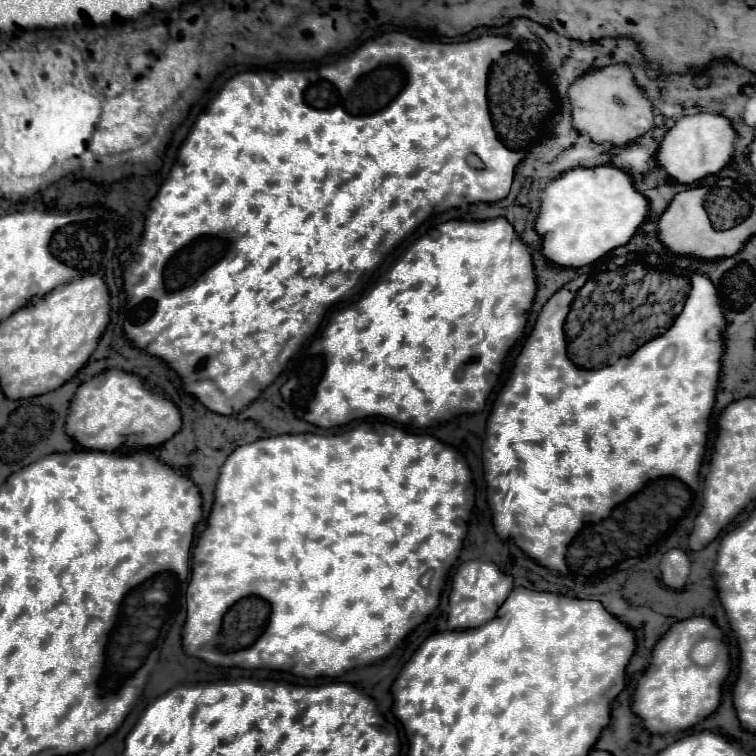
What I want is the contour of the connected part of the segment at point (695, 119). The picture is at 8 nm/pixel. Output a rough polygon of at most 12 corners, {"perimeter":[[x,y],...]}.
{"perimeter":[[722,115],[682,117],[658,167],[692,185],[730,161],[736,131]]}

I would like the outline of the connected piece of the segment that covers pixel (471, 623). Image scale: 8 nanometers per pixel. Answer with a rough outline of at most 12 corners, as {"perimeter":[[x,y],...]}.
{"perimeter":[[466,561],[452,577],[448,629],[496,617],[512,577]]}

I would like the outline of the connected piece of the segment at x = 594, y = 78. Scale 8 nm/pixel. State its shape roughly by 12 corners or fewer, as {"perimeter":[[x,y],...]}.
{"perimeter":[[626,65],[588,71],[568,89],[572,127],[624,147],[654,115]]}

